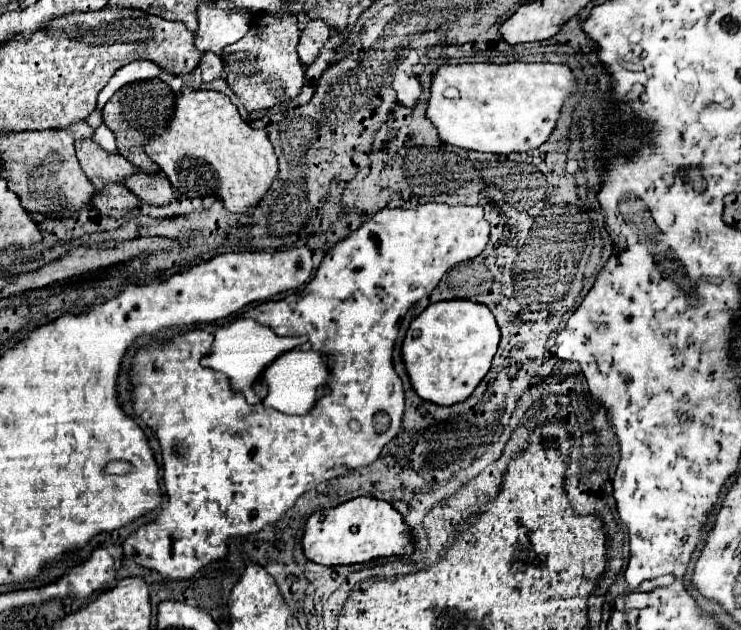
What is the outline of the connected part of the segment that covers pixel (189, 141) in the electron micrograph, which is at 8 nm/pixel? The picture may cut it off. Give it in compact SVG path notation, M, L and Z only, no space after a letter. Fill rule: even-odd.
M184 86L182 92L176 94L174 116L170 124L144 142L144 152L160 166L176 192L186 198L210 196L214 192L218 198L224 200L224 206L230 212L246 212L248 208L254 208L256 202L260 202L260 198L266 194L266 190L274 182L272 178L276 178L278 172L278 160L274 148L270 146L266 130L250 128L240 118L236 106L226 94L214 90L194 90L190 86Z

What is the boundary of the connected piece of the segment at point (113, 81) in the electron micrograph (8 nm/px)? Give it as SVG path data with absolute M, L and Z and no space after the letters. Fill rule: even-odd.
M136 60L130 62L126 66L122 66L108 82L108 86L104 86L102 94L98 94L98 102L96 102L96 110L102 110L104 104L110 100L110 96L120 90L124 84L136 82L136 80L146 80L146 78L154 78L162 72L162 68L150 60Z

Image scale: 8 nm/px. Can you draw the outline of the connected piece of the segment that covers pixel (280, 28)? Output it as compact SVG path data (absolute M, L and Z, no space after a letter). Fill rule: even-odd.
M258 12L250 22L248 34L238 42L222 48L222 62L228 86L242 100L248 112L272 108L300 94L304 86L306 66L300 62L296 54L298 40L300 40L300 30L292 14L274 16L270 12ZM258 20L276 20L276 22L260 24Z

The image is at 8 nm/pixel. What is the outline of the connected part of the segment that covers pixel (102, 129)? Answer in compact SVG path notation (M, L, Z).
M105 124L102 126L98 126L96 130L94 130L94 136L92 136L92 140L96 142L96 144L100 144L106 152L116 152L116 140L114 140L114 134L108 130Z

